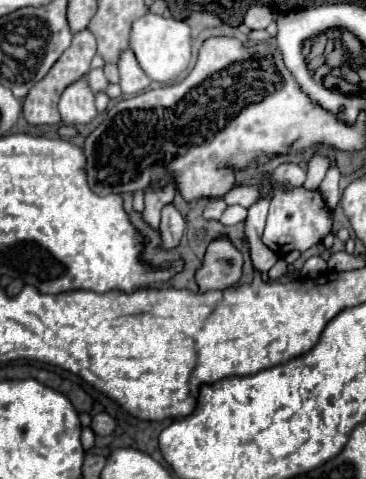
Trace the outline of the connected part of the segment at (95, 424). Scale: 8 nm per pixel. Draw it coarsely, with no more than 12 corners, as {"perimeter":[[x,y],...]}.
{"perimeter":[[107,412],[93,416],[97,436],[109,436],[117,426]]}

